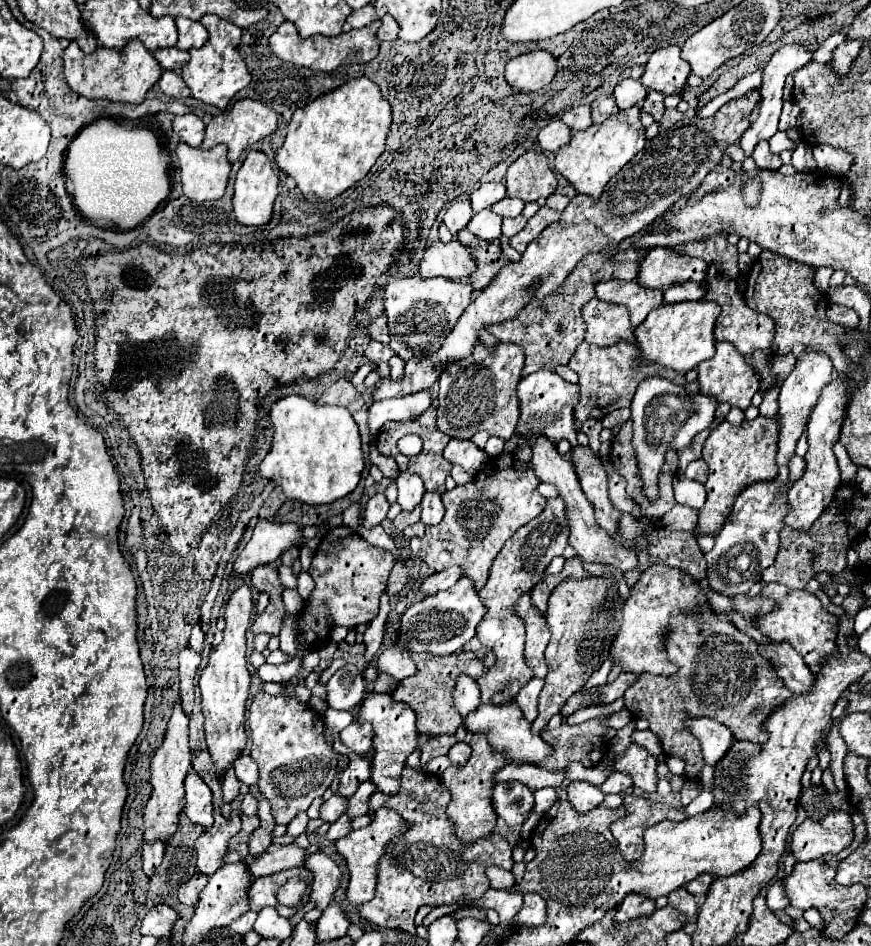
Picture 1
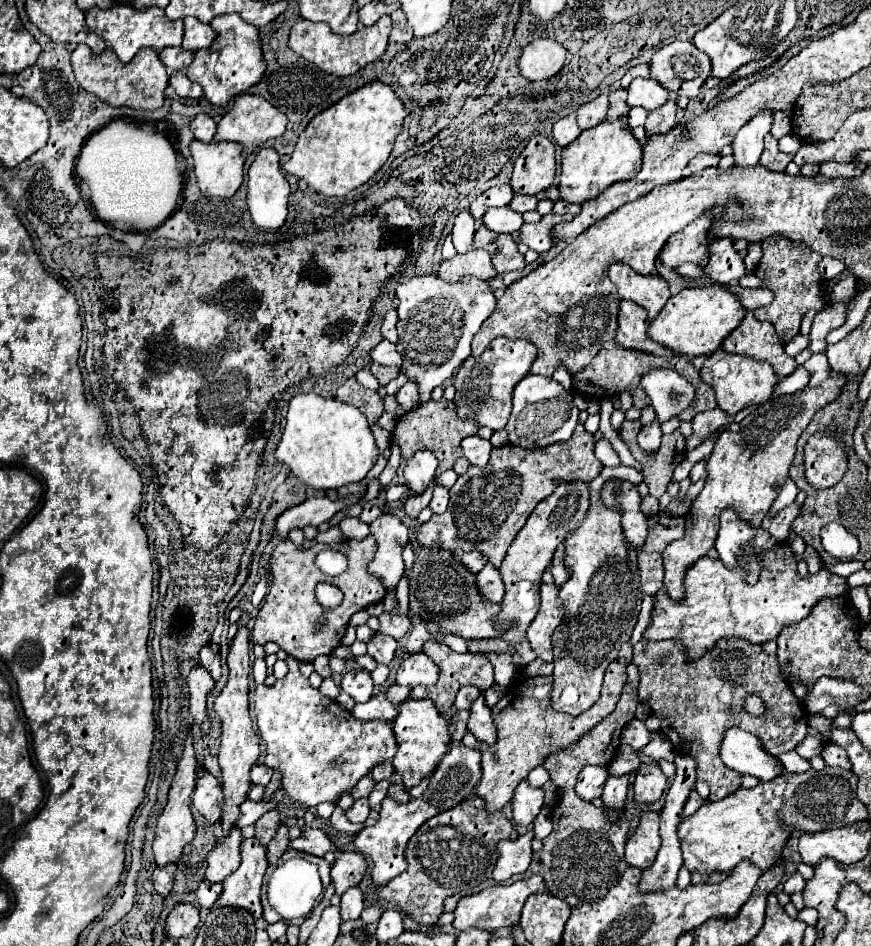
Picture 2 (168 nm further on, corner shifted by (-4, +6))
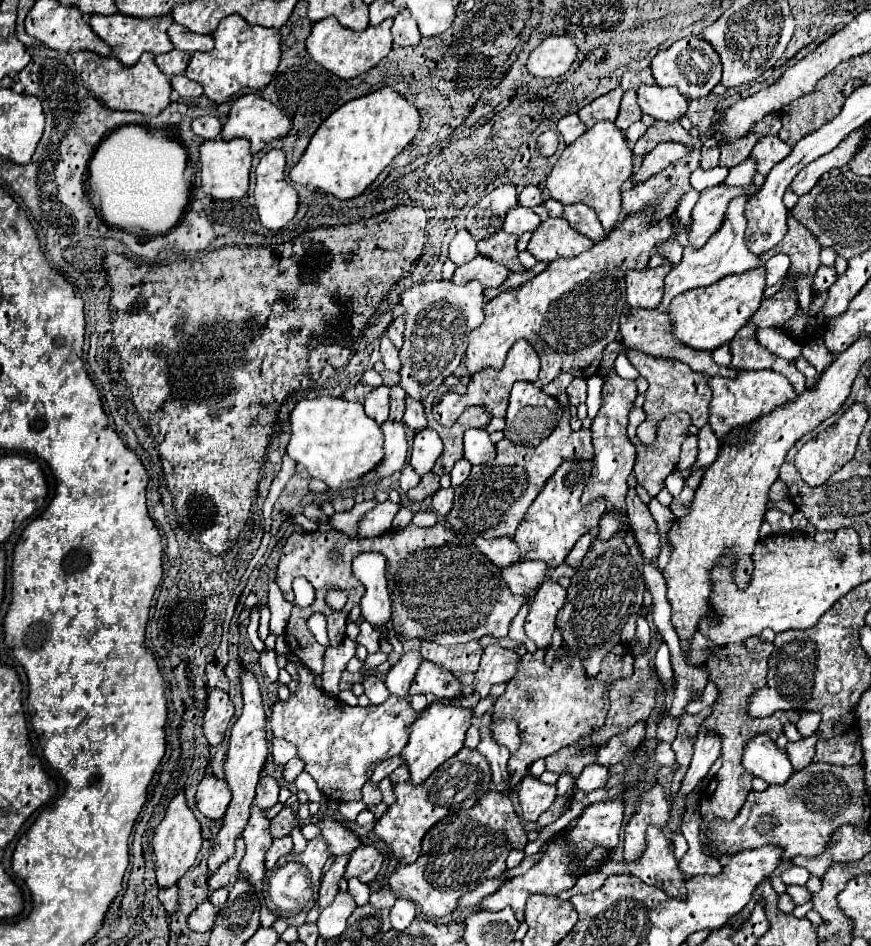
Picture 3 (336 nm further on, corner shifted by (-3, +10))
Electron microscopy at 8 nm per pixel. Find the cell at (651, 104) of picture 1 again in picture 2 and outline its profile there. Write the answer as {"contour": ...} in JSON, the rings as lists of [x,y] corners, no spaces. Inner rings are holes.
{"contour":[[[668,100],[662,108],[648,114],[648,120],[644,124],[646,136],[650,134],[666,134],[676,126],[676,102]]]}

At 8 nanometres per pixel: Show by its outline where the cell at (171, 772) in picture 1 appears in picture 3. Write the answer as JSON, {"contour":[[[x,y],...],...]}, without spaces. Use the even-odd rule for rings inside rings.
{"contour":[[[179,792],[167,806],[165,818],[163,822],[157,826],[155,834],[153,834],[153,850],[155,850],[155,870],[157,870],[157,884],[161,888],[173,886],[187,870],[189,866],[193,866],[197,852],[201,850],[201,826],[197,822],[197,818],[193,816],[191,808],[185,802],[185,794]]]}

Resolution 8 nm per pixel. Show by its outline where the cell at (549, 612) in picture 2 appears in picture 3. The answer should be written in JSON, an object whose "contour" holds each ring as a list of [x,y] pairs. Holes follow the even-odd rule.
{"contour":[[[545,580],[539,586],[537,598],[533,598],[531,612],[525,620],[525,632],[537,644],[537,648],[549,648],[555,632],[555,616],[563,608],[565,596],[565,588],[553,580]]]}

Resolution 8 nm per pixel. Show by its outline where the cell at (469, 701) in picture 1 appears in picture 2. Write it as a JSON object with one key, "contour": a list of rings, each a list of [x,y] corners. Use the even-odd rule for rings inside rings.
{"contour":[[[480,696],[478,700],[474,700],[472,708],[470,708],[470,722],[468,722],[468,730],[476,736],[478,742],[494,746],[496,744],[496,728],[492,724],[492,716],[490,716],[490,708],[484,704],[484,696]]]}

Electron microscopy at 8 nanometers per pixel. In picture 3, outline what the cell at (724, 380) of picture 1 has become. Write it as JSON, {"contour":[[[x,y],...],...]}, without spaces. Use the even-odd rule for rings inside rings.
{"contour":[[[753,370],[753,372],[737,372],[735,378],[723,378],[723,376],[711,376],[709,386],[713,390],[713,400],[709,406],[709,426],[713,432],[723,438],[731,428],[739,424],[747,424],[749,420],[755,420],[755,416],[769,414],[775,406],[781,406],[793,398],[797,398],[797,392],[789,384],[789,380],[773,370]]]}

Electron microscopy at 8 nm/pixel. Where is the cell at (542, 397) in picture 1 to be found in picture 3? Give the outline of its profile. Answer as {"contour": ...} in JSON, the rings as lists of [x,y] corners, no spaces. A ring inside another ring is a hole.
{"contour":[[[531,382],[513,384],[507,408],[505,438],[515,444],[537,446],[541,438],[549,436],[555,428],[553,412],[563,410],[557,396],[549,396],[541,386]]]}

